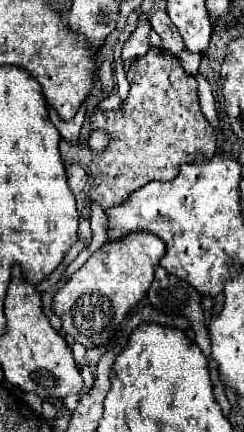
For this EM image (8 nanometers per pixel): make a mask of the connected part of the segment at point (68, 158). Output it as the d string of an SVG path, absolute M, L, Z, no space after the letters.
M150 49L146 55L134 59L126 71L126 79L130 83L130 93L122 101L122 105L116 111L102 111L96 107L92 113L92 129L102 129L108 133L110 141L104 151L96 153L90 151L84 141L76 143L64 143L60 139L60 153L64 163L82 163L88 167L92 175L92 185L88 189L88 205L82 209L82 215L90 219L90 205L100 203L102 209L108 209L112 205L120 205L126 201L136 189L144 187L150 181L172 181L178 175L178 169L182 163L192 163L198 153L202 153L206 159L210 159L216 153L216 131L214 127L206 121L206 117L200 111L198 105L198 91L196 91L196 79L188 75L180 61L170 55L164 49Z

